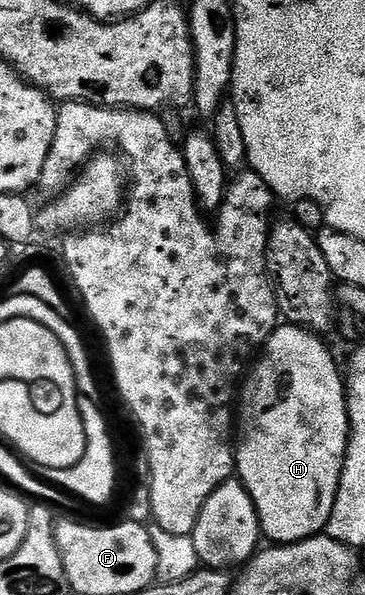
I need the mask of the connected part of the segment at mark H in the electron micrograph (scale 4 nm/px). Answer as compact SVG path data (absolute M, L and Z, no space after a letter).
M288 322L282 323L274 328L269 339L265 341L263 351L256 357L251 371L244 377L239 388L239 439L235 444L235 472L243 487L251 494L251 502L255 502L255 510L259 514L264 539L277 546L294 544L300 540L306 540L308 536L316 536L326 531L339 490L341 468L345 465L345 451L349 445L347 384L343 379L342 369L341 372L337 369L337 364L333 361L328 346L321 340L324 339L316 332L309 332L305 328L298 328L297 325Z

